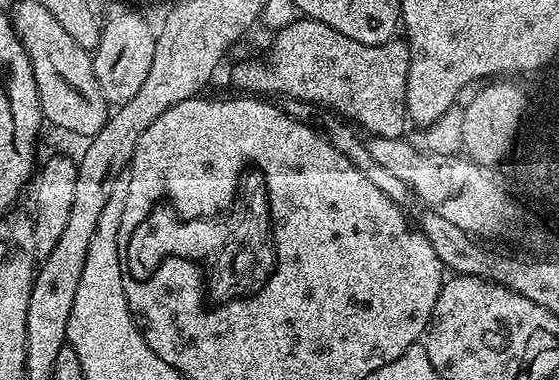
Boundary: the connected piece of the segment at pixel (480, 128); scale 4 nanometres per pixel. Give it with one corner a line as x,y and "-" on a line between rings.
486,82
479,87
476,99
468,102
464,108
464,128
462,147
465,155
475,164
494,170
510,156
514,148
514,139
518,136
518,127
526,116
526,96
514,84
506,82

